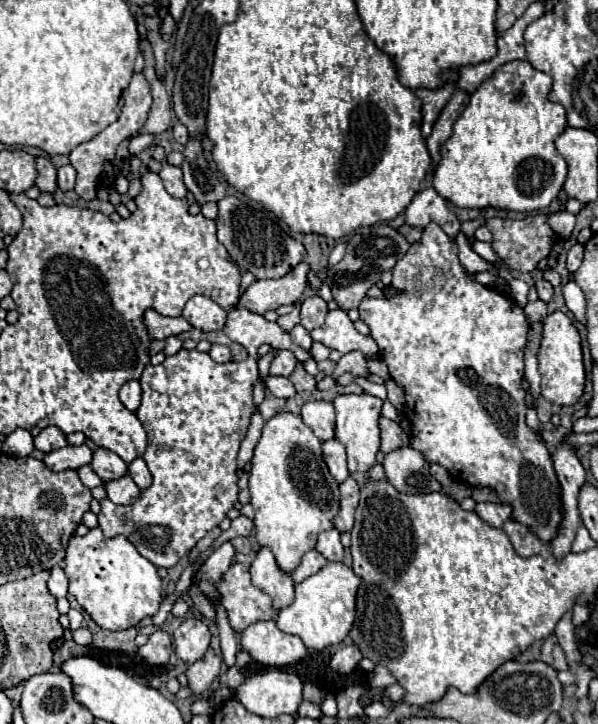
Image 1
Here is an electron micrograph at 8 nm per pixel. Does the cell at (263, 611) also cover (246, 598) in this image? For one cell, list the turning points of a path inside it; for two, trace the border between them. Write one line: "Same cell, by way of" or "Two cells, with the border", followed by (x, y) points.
Same cell, by way of (261, 613)

